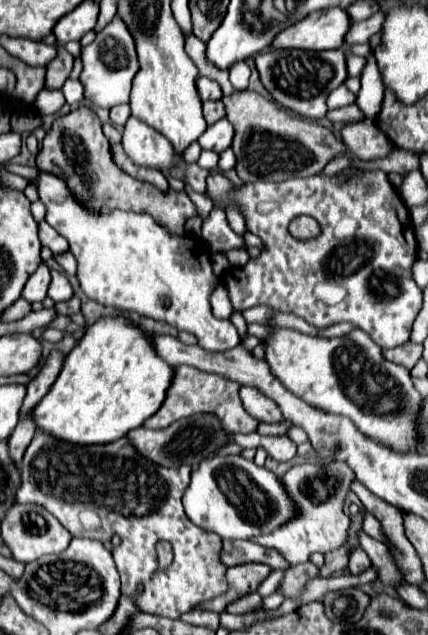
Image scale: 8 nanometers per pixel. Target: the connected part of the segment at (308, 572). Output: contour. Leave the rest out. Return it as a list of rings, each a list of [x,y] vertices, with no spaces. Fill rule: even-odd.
[[[310,561],[302,563],[302,565],[288,567],[288,569],[284,571],[284,579],[282,579],[278,591],[286,593],[286,597],[296,597],[296,595],[300,595],[300,591],[304,589],[306,581],[312,579],[314,575],[318,575],[318,567],[312,565]]]

